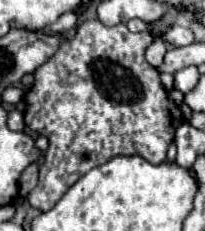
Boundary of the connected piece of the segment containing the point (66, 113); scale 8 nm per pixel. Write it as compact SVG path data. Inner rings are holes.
M98 19L82 21L74 37L64 39L60 49L34 71L34 83L24 93L24 121L26 127L48 139L48 151L44 153L38 185L26 195L32 207L40 211L52 209L82 175L108 163L112 157L140 155L152 165L166 161L166 151L174 141L176 129L184 123L184 115L164 89L160 73L144 59L144 53L152 41L154 37L150 31L132 33L126 25L106 27Z

